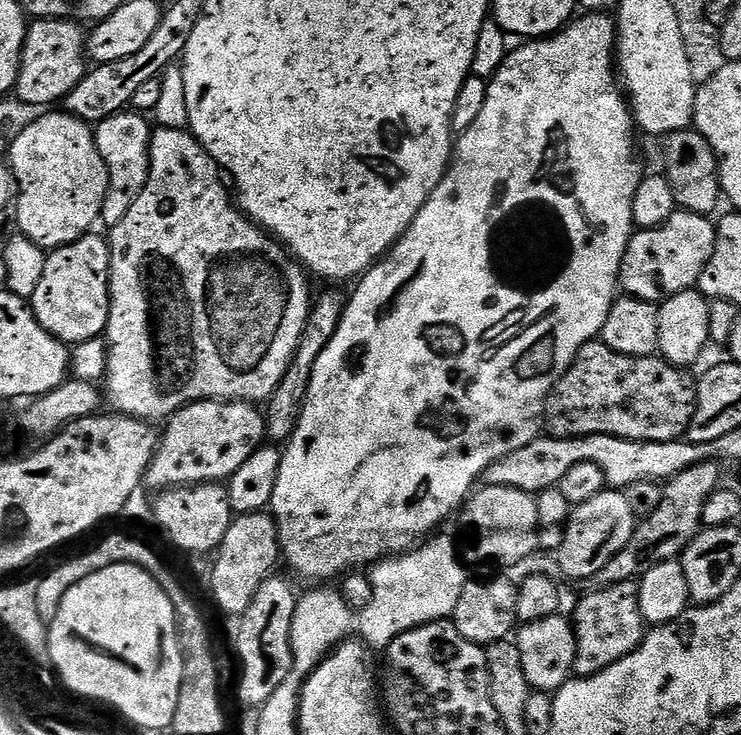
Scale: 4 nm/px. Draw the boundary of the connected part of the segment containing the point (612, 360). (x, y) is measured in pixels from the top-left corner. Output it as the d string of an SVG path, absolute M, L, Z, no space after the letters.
M594 339L589 344L583 344L578 350L576 359L564 371L562 377L552 390L552 395L548 398L548 407L546 409L546 428L548 428L553 437L561 440L569 440L571 436L617 436L623 440L645 440L646 442L670 442L671 440L679 440L687 433L690 422L694 418L694 410L696 409L696 385L695 379L688 377L689 373L683 368L676 368L673 364L669 364L667 360L659 355L650 356L627 356L626 354L618 354L614 350L610 350L610 346L606 346L599 339Z

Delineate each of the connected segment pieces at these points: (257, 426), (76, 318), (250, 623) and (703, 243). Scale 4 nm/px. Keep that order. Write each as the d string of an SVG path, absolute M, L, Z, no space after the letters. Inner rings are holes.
M199 400L193 404L188 404L184 408L180 408L174 416L168 417L166 427L168 429L162 432L156 445L156 453L148 467L148 475L146 477L147 487L156 488L155 490L167 490L169 488L187 488L197 484L218 484L231 480L232 475L238 470L238 466L242 466L242 462L246 462L246 458L250 458L250 454L257 452L265 443L265 413L258 410L257 405L252 402L242 400Z
M89 234L47 253L45 270L30 299L32 313L49 334L69 346L105 335L110 314L110 250L102 235Z
M270 575L258 586L258 594L238 620L236 652L240 655L240 704L244 706L264 705L292 672L292 623L298 592L280 575Z
M677 210L662 226L637 231L622 258L619 287L636 300L653 302L696 288L706 262L710 262L710 254L714 254L716 224L710 221L697 212Z

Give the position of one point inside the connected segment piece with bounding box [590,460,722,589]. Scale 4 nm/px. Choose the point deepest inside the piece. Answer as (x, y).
(663, 536)

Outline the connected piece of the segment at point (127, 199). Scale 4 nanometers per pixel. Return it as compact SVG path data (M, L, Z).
M125 110L95 125L96 145L106 162L108 189L104 199L103 223L111 226L122 222L126 210L134 206L134 198L142 194L148 181L150 170L150 150L152 149L153 125L148 125L149 117L136 110Z

